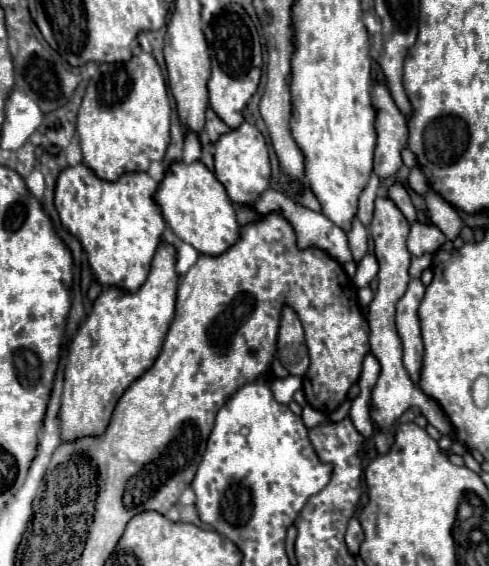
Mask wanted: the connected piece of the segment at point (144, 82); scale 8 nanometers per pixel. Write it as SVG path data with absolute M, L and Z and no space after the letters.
M135 45L133 57L125 63L101 63L95 77L91 77L83 103L77 115L77 133L83 151L83 163L95 171L97 177L113 181L129 171L147 171L153 161L163 161L169 145L171 103L163 73L151 53Z

